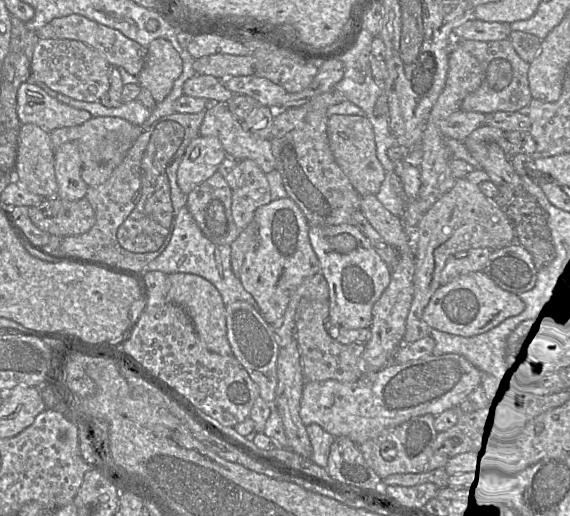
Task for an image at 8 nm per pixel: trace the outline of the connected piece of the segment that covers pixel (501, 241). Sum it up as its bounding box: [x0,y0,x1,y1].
[404,177,516,344]

